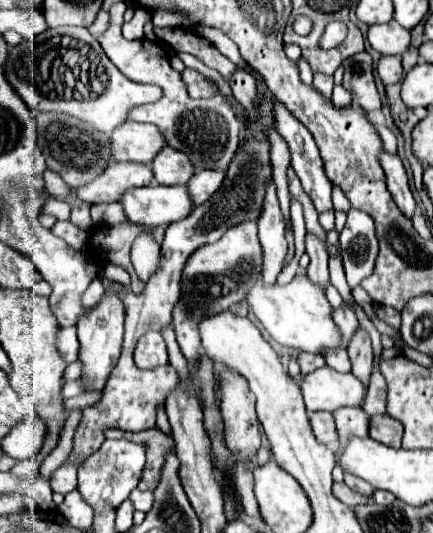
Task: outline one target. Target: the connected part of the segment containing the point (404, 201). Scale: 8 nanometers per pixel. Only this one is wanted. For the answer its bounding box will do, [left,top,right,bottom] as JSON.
[380,151,416,217]

